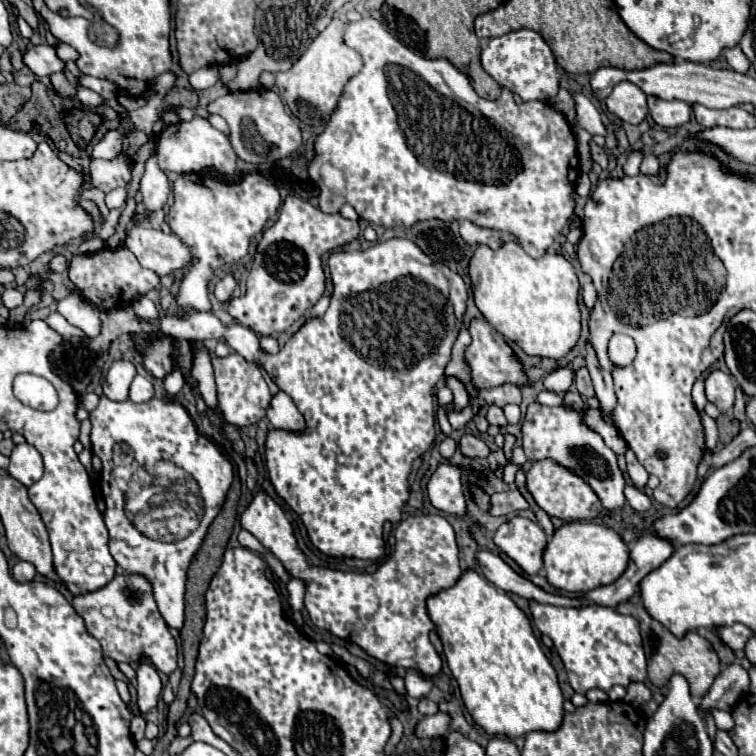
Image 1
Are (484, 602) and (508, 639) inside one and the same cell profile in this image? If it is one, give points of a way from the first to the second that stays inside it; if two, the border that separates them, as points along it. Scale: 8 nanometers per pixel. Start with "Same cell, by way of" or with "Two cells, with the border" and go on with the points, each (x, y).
Same cell, by way of (506, 630)

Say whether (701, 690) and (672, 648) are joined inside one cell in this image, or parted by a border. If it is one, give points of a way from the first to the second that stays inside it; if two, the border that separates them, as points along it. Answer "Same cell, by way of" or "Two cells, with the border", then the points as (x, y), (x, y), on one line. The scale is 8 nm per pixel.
Same cell, by way of (686, 670)

